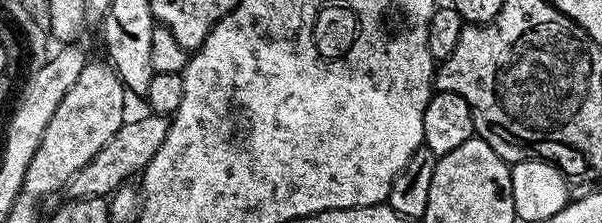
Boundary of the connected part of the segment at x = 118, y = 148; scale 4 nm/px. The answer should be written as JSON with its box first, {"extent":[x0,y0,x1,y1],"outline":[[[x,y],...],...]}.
{"extent":[67,114,170,198],"outline":[[[148,114],[137,119],[126,120],[116,135],[109,139],[109,143],[105,143],[105,147],[81,171],[75,173],[73,180],[67,186],[70,198],[110,196],[120,185],[128,182],[131,179],[129,177],[138,176],[147,168],[158,148],[165,141],[170,125],[170,118],[166,114]]]}

